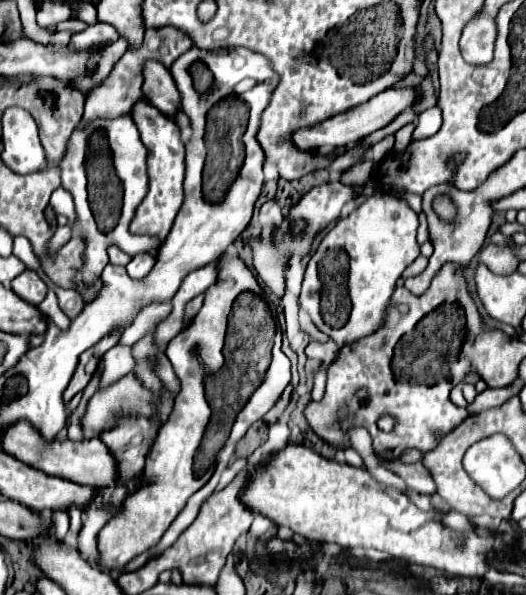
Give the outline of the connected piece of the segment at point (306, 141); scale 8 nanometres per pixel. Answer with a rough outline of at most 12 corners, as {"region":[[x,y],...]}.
{"region":[[387,88],[369,102],[293,132],[301,152],[355,144],[417,100]]}

